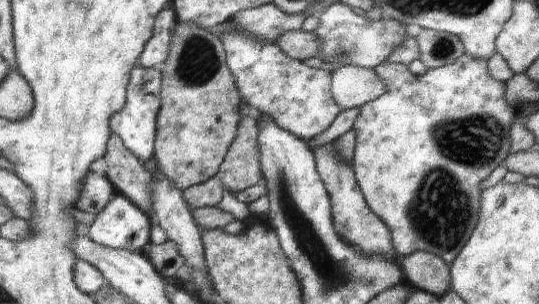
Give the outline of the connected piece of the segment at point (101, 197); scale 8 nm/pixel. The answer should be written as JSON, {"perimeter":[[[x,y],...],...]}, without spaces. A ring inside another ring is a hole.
{"perimeter":[[[89,171],[82,181],[73,206],[85,213],[97,215],[109,203],[109,200],[114,198],[113,188],[114,186],[106,176]]]}

